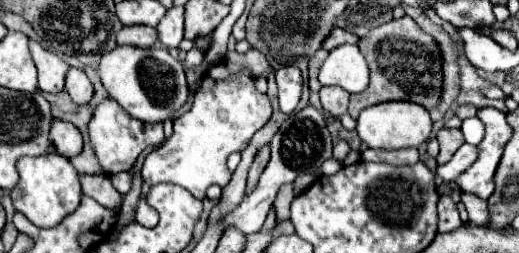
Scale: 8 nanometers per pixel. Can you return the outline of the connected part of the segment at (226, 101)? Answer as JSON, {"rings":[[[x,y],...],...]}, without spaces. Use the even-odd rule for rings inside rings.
{"rings":[[[226,61],[210,65],[194,95],[192,107],[188,113],[174,119],[174,135],[160,149],[154,149],[144,161],[144,185],[142,199],[136,207],[136,221],[144,227],[154,227],[158,223],[158,211],[152,209],[146,201],[146,193],[158,183],[180,185],[188,189],[196,199],[204,199],[206,189],[214,183],[220,187],[228,185],[232,175],[226,167],[228,155],[248,147],[252,135],[270,119],[270,115],[272,107],[268,95],[256,89],[254,75],[248,69],[232,73]]]}

